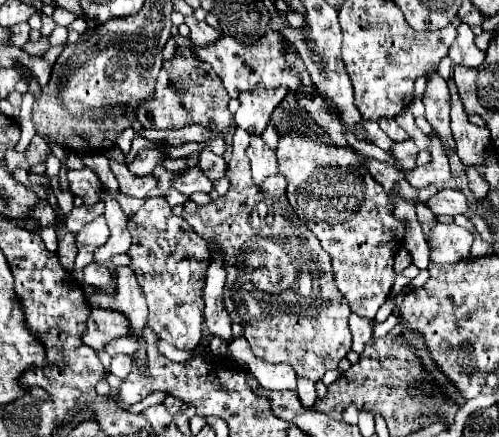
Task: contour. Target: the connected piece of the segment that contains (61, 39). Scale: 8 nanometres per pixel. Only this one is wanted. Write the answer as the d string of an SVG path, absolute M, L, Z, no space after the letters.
M56 26L52 34L49 36L51 46L68 43L68 29L66 27Z

